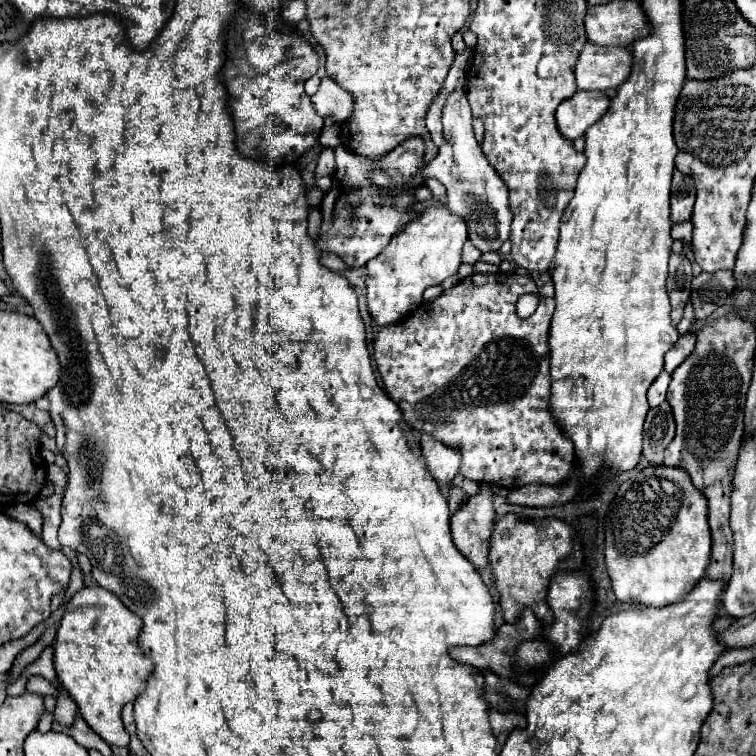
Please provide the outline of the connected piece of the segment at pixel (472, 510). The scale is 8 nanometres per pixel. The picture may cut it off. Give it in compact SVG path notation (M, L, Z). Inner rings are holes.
M484 486L478 496L468 498L450 518L456 548L478 568L488 566L490 534L494 530L494 492Z

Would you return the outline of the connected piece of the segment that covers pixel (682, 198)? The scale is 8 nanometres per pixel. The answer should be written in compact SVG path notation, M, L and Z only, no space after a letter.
M674 172L672 178L672 192L670 192L670 208L672 208L672 222L686 222L692 216L692 206L696 198L694 180L682 172Z

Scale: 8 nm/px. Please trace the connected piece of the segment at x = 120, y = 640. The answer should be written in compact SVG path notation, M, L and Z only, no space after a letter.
M84 586L68 602L54 644L54 668L78 704L86 724L108 744L128 746L120 712L128 700L136 700L152 674L152 662L138 646L142 620L130 612L110 590L102 586Z

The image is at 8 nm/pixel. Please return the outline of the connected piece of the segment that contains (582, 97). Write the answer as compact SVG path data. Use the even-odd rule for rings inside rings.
M578 90L566 98L556 110L556 122L560 132L568 140L576 140L598 122L610 108L610 96L602 90Z

